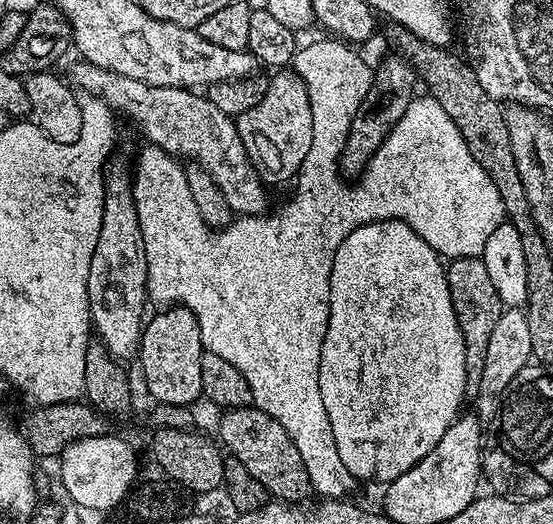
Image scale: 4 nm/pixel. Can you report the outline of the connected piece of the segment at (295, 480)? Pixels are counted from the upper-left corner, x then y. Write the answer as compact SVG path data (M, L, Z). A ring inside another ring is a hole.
M254 404L223 410L220 415L218 441L225 450L227 445L226 453L239 460L250 475L264 486L272 499L299 504L304 501L302 498L312 497L309 474L305 472L297 444L289 440L289 432L285 432L285 428L281 428L281 424L273 420L273 416L261 412Z

